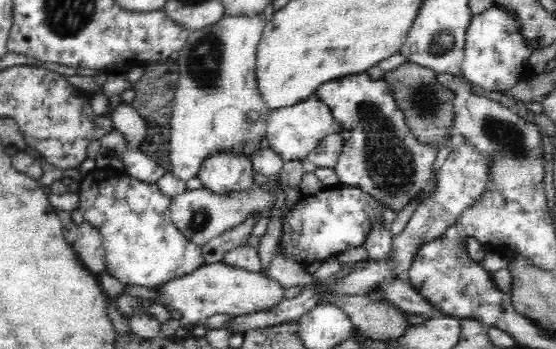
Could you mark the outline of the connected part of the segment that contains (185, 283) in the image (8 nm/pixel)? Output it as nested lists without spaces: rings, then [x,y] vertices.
[[[219,262],[204,264],[190,275],[183,275],[182,278],[171,280],[171,282],[163,284],[163,286],[155,287],[154,291],[159,296],[158,302],[164,307],[171,306],[171,308],[181,312],[181,326],[192,327],[204,322],[205,319],[213,316],[213,314],[229,314],[231,317],[236,317],[271,310],[273,306],[277,306],[284,299],[285,287],[269,276],[264,277],[261,272],[249,272],[247,269],[235,268]]]

